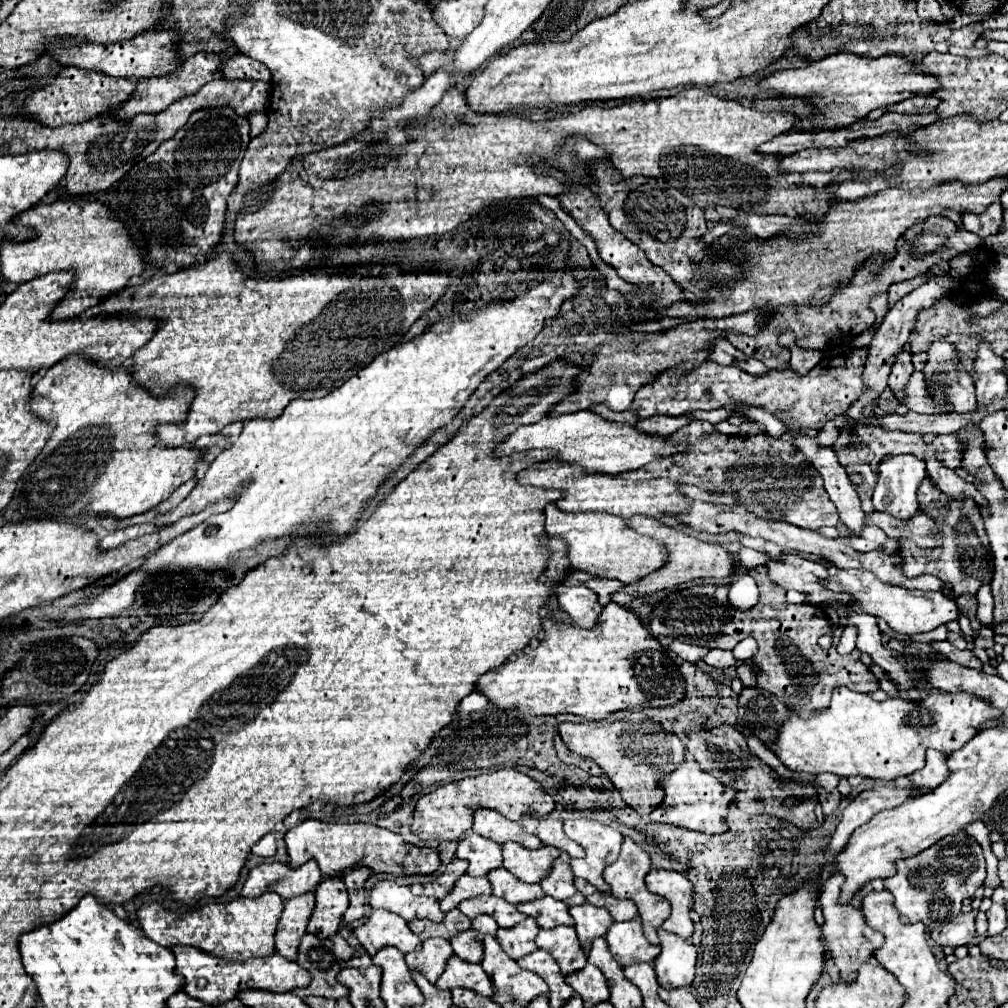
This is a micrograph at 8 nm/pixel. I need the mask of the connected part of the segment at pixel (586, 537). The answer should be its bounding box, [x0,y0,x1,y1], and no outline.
[544,503,666,583]

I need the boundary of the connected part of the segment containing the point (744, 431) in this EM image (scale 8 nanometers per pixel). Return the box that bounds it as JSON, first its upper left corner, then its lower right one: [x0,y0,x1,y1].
[738,419,766,437]

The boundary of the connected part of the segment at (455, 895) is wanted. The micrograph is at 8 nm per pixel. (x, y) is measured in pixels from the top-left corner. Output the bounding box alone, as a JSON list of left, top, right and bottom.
[440,875,492,913]

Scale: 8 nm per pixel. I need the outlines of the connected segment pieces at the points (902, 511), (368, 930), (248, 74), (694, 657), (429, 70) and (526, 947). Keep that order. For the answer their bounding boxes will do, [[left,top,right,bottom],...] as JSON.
[[874,455,926,519],[352,909,422,955],[220,55,270,79],[668,639,708,663],[419,51,450,77],[496,917,540,959]]

